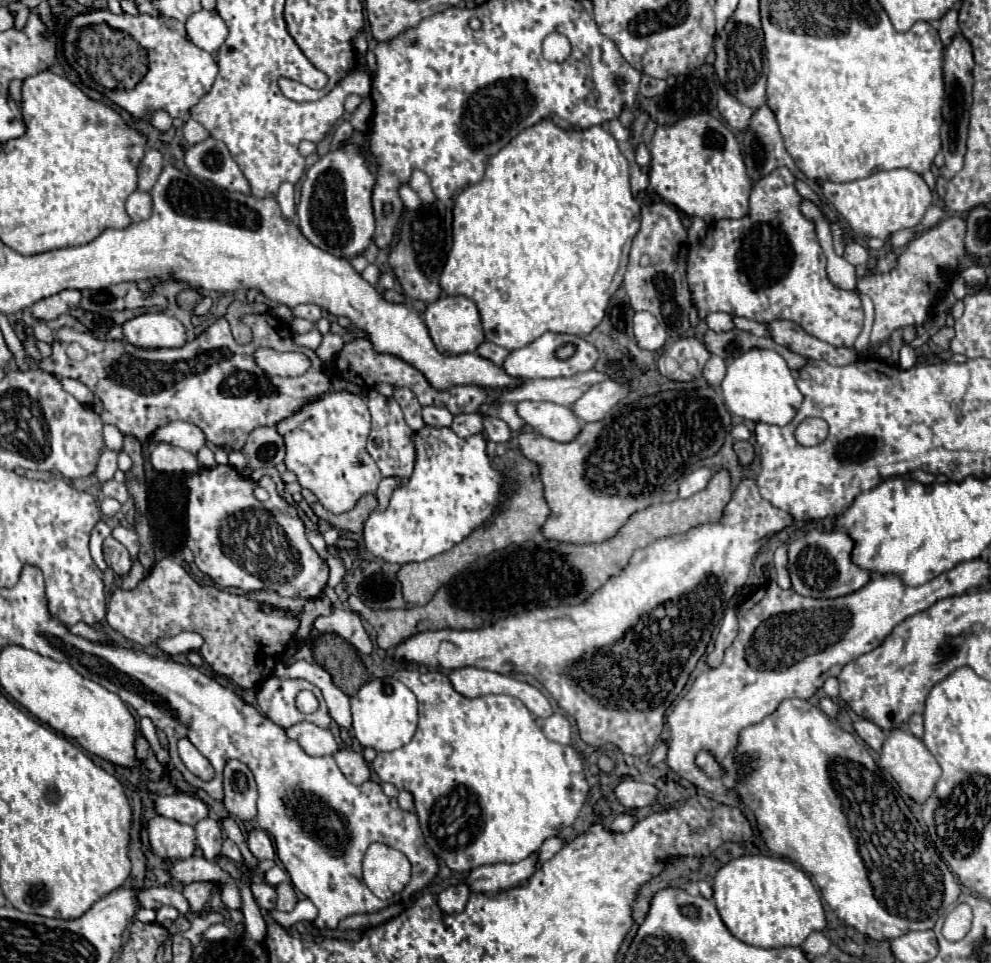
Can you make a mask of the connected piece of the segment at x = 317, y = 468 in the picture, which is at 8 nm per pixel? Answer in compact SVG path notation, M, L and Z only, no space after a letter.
M327 391L303 405L297 413L275 425L285 439L285 465L297 475L301 487L309 489L331 513L345 513L367 495L375 493L381 471L365 449L371 419L363 397L349 391Z

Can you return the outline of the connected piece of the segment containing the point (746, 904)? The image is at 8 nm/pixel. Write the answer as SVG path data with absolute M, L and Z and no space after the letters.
M743 855L723 865L713 881L713 899L727 929L755 947L799 947L809 933L825 929L825 911L811 879L791 861Z

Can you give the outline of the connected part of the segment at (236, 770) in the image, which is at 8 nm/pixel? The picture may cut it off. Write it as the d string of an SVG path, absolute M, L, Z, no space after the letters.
M241 761L225 765L225 809L241 821L251 821L257 815L257 787L251 769Z

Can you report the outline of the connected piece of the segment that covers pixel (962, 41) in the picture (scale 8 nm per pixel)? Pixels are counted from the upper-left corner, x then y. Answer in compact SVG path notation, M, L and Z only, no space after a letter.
M957 33L953 41L945 47L945 63L943 63L943 79L945 79L945 105L943 105L943 127L941 127L941 153L945 157L945 167L941 167L941 175L951 179L963 167L965 155L965 139L969 127L969 107L973 103L971 87L973 87L973 53L969 41Z

